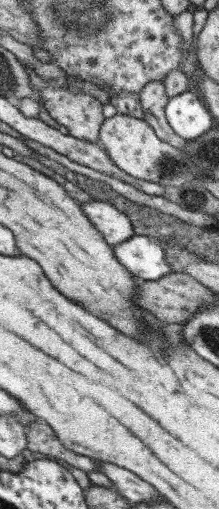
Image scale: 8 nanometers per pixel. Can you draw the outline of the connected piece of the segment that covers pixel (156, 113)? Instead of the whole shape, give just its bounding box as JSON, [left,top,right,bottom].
[138,82,185,150]

